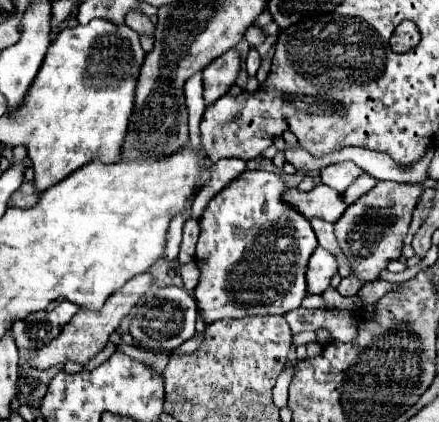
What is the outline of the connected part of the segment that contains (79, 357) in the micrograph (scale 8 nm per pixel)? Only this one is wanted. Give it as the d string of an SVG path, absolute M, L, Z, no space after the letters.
M141 273L135 275L131 281L127 281L127 285L123 285L119 291L115 291L105 305L99 311L91 311L91 309L79 309L79 313L65 325L65 329L61 329L59 337L53 339L47 347L39 349L35 353L35 357L31 359L31 365L37 369L49 369L53 365L63 365L65 361L79 361L79 363L87 363L89 359L93 359L109 341L109 335L119 327L119 323L129 315L129 311L137 305L137 301L155 285L155 279L151 277L151 273Z

